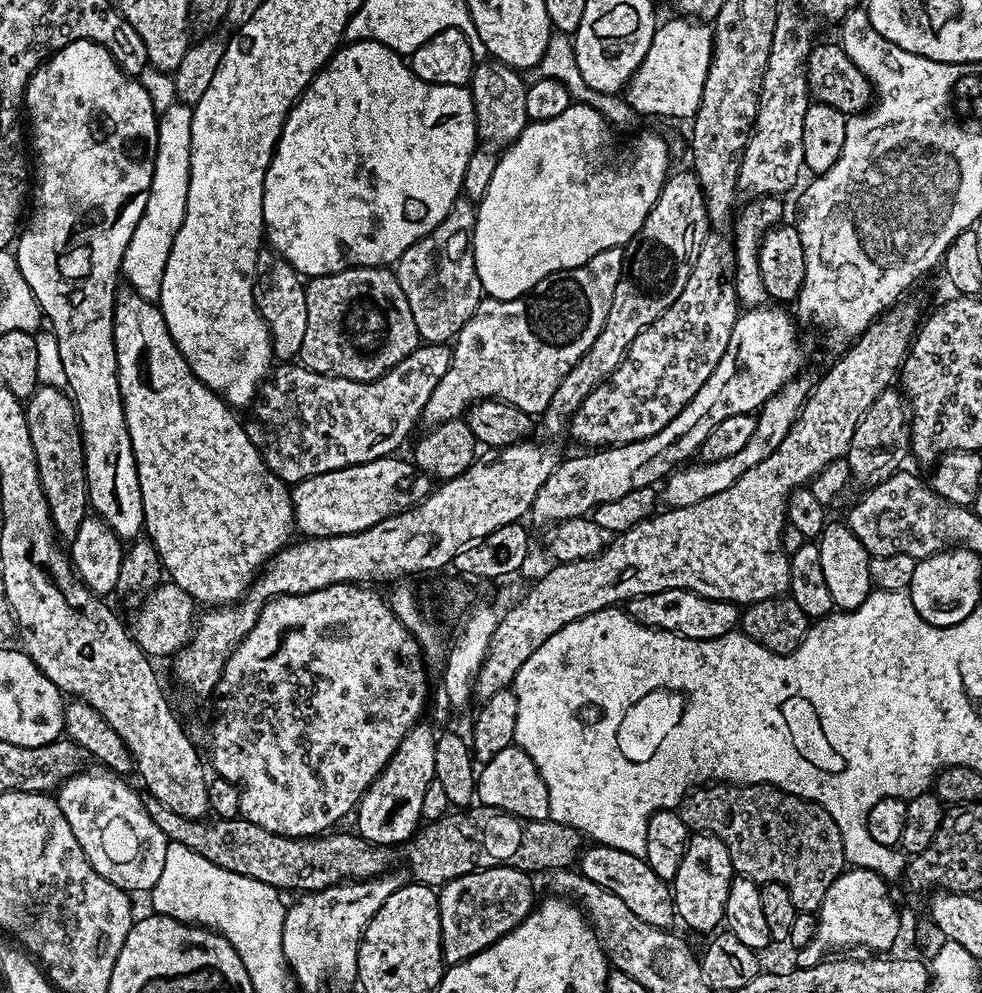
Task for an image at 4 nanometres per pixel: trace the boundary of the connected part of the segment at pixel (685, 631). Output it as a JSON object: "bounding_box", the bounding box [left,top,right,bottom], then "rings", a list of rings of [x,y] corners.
{"bounding_box":[626,588,742,640],"rings":[[[671,588],[658,590],[658,594],[642,594],[627,601],[626,611],[642,626],[672,632],[691,640],[713,640],[722,638],[722,634],[737,631],[742,615],[741,609],[730,601],[699,596],[689,588]]]}

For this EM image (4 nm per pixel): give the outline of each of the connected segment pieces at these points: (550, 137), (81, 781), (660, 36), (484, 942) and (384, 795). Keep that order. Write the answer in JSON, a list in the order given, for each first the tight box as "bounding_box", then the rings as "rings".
[{"bounding_box":[474,102,670,300],"rings":[[[574,102],[558,118],[549,120],[533,120],[518,134],[518,138],[499,153],[494,166],[494,178],[490,178],[490,186],[486,194],[478,202],[476,210],[476,229],[474,230],[474,262],[478,270],[478,278],[482,282],[485,293],[494,300],[513,300],[519,296],[527,296],[546,278],[555,272],[569,272],[571,268],[581,268],[588,264],[594,254],[611,248],[624,248],[636,237],[638,230],[646,222],[654,202],[658,202],[658,194],[662,190],[665,180],[670,175],[668,168],[668,144],[656,132],[644,132],[636,136],[625,148],[616,152],[616,136],[604,116],[592,108],[590,104]]]},{"bounding_box":[55,766,170,894],"rings":[[[103,766],[95,770],[97,772],[82,770],[61,784],[55,793],[58,806],[62,814],[66,814],[66,822],[70,822],[70,830],[74,830],[74,838],[78,838],[78,846],[82,846],[90,866],[94,866],[102,878],[129,894],[151,893],[162,874],[170,842],[162,830],[154,826],[144,805],[144,796],[136,793],[125,777]]]},{"bounding_box":[626,18,713,121],"rings":[[[679,18],[668,20],[659,25],[650,42],[650,50],[646,50],[646,58],[638,66],[638,70],[628,79],[626,99],[641,117],[673,116],[676,120],[691,121],[702,102],[702,86],[706,86],[706,74],[712,61],[713,29],[707,23],[695,18]]]},{"bounding_box":[439,886,534,965],"rings":[[[444,886],[439,889],[440,898],[440,941],[445,965],[466,962],[482,950],[486,950],[498,938],[510,934],[532,913],[534,899],[528,888],[460,888],[464,886]]]},{"bounding_box":[355,722,437,846],"rings":[[[418,722],[402,738],[398,750],[388,764],[364,791],[355,809],[355,831],[372,844],[400,846],[416,835],[422,824],[422,794],[426,786],[436,779],[434,770],[434,746],[437,733],[425,722]]]}]

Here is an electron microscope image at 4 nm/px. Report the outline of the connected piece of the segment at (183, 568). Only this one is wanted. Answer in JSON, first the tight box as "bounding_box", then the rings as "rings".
{"bounding_box":[114,286,294,606],"rings":[[[127,286],[117,287],[116,301],[114,302],[114,350],[116,351],[116,365],[118,366],[118,386],[120,387],[120,397],[124,403],[124,417],[126,418],[126,426],[130,434],[130,442],[134,450],[134,458],[136,459],[136,469],[138,470],[138,482],[142,486],[142,510],[144,511],[144,526],[143,531],[146,533],[147,539],[152,541],[152,545],[158,550],[160,555],[160,562],[163,571],[166,573],[167,579],[178,585],[182,590],[186,590],[186,594],[190,594],[193,600],[199,602],[204,606],[228,606],[233,602],[239,601],[244,593],[252,587],[253,580],[258,575],[258,570],[263,569],[265,565],[271,561],[273,556],[277,556],[282,549],[293,539],[294,536],[294,521],[292,518],[292,493],[289,485],[285,484],[283,480],[278,479],[275,474],[266,466],[266,462],[260,457],[260,451],[254,446],[254,442],[250,442],[248,437],[248,429],[242,423],[235,411],[227,404],[225,400],[214,390],[207,388],[190,370],[190,366],[186,362],[186,358],[182,358],[182,354],[178,350],[178,346],[174,342],[174,338],[170,338],[170,330],[166,326],[166,318],[162,318],[160,313],[159,303],[142,298],[142,294],[138,294],[132,288]]]}

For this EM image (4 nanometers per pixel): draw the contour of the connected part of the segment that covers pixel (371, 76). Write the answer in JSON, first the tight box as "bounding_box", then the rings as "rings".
{"bounding_box":[262,40,478,278],"rings":[[[353,40],[345,43],[336,49],[336,52],[328,59],[317,76],[310,82],[310,86],[306,86],[306,90],[297,98],[295,106],[290,110],[290,114],[284,123],[284,129],[280,135],[280,141],[276,143],[276,153],[272,156],[270,166],[266,170],[266,178],[264,179],[264,201],[262,202],[262,210],[264,211],[264,231],[266,233],[267,243],[272,243],[273,253],[279,254],[285,262],[290,266],[294,266],[294,270],[300,273],[301,277],[311,278],[313,276],[325,276],[326,274],[334,274],[341,272],[347,268],[378,268],[381,266],[395,265],[402,254],[406,254],[406,250],[410,250],[410,246],[414,246],[414,242],[418,242],[426,234],[430,234],[430,230],[434,230],[434,226],[438,226],[438,222],[442,222],[442,218],[446,218],[446,214],[450,210],[450,206],[454,206],[454,202],[461,199],[462,189],[464,186],[464,175],[466,174],[466,162],[470,162],[470,154],[478,146],[478,137],[476,134],[476,115],[474,114],[474,102],[472,101],[471,91],[465,86],[442,86],[441,84],[431,84],[430,82],[422,82],[422,78],[418,78],[418,74],[414,74],[410,67],[409,61],[401,56],[399,52],[390,50],[390,46],[382,46],[382,42],[374,42],[373,40]]]}

